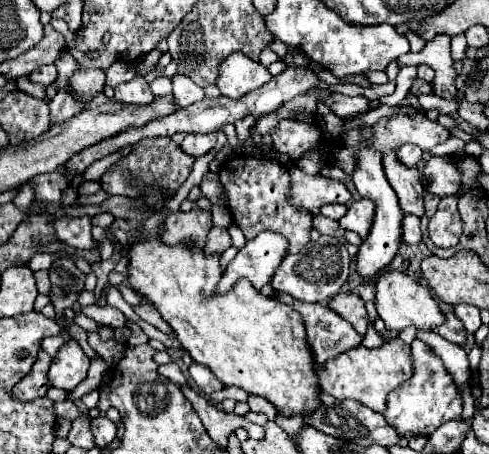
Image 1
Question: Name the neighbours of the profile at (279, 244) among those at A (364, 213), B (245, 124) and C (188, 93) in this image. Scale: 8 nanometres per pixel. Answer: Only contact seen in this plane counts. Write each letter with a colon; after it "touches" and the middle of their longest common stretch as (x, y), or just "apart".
A: apart
B: apart
C: apart

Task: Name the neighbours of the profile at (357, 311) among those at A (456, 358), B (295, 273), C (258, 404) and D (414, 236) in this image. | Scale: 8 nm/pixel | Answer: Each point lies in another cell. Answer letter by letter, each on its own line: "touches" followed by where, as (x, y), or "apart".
A: apart
B: touches (334, 296)
C: apart
D: apart

